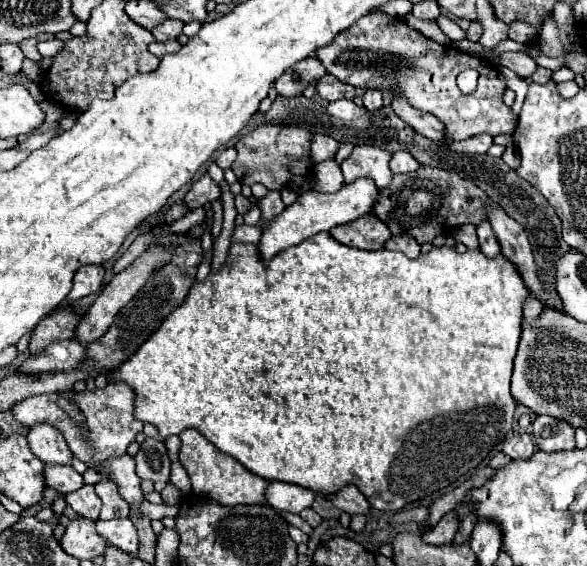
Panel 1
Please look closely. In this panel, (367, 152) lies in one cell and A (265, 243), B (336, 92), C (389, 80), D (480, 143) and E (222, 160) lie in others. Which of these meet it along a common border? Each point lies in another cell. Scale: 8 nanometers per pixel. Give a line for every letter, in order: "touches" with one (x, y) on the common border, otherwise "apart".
A: touches (365, 177)
B: apart
C: apart
D: apart
E: apart

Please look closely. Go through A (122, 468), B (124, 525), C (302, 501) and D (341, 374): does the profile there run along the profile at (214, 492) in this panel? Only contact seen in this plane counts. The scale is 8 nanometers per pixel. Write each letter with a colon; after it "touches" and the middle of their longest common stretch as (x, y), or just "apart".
A: apart
B: apart
C: touches (265, 490)
D: touches (225, 453)

